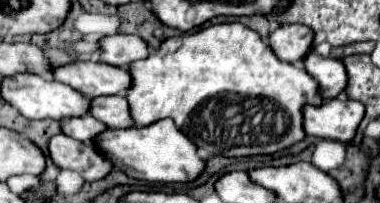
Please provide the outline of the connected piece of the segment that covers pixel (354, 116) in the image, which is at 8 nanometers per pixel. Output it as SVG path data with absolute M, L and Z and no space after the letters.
M329 99L319 107L303 107L303 129L307 135L347 143L353 139L359 121L363 119L363 105L353 99Z

